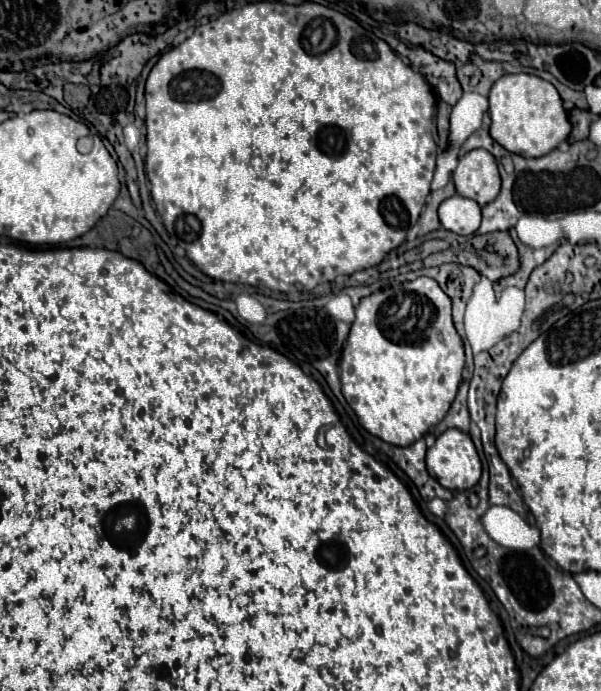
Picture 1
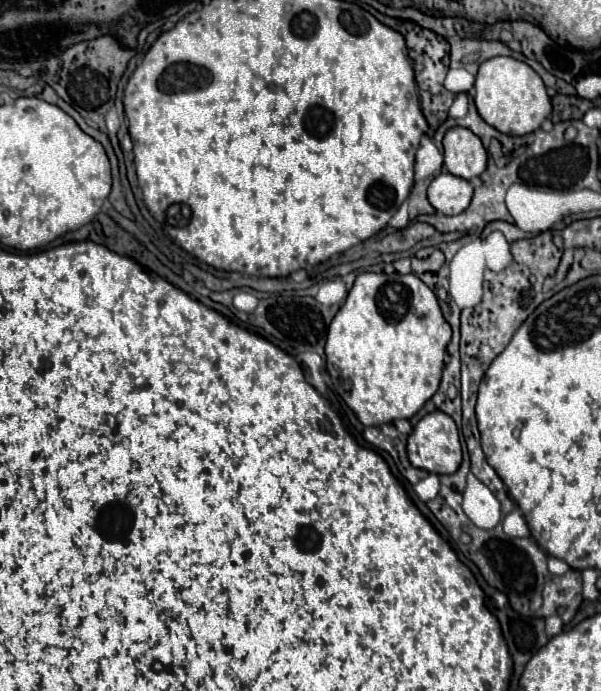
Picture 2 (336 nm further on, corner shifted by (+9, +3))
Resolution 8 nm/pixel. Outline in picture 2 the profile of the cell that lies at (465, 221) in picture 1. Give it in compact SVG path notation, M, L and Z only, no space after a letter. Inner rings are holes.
M442 172L428 186L428 200L438 212L446 216L456 216L468 208L472 200L472 186L464 178Z

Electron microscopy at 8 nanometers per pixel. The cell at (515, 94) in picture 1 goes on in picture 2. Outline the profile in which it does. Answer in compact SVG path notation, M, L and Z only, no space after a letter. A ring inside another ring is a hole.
M508 56L490 58L480 66L474 84L474 102L484 122L508 136L526 136L538 130L552 112L542 78L528 64Z

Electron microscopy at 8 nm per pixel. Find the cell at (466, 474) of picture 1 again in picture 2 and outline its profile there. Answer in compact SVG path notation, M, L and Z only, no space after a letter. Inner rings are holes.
M438 410L432 414L426 414L408 436L408 458L412 466L420 470L434 472L434 474L454 474L462 462L462 448L460 448L458 428L454 420Z

